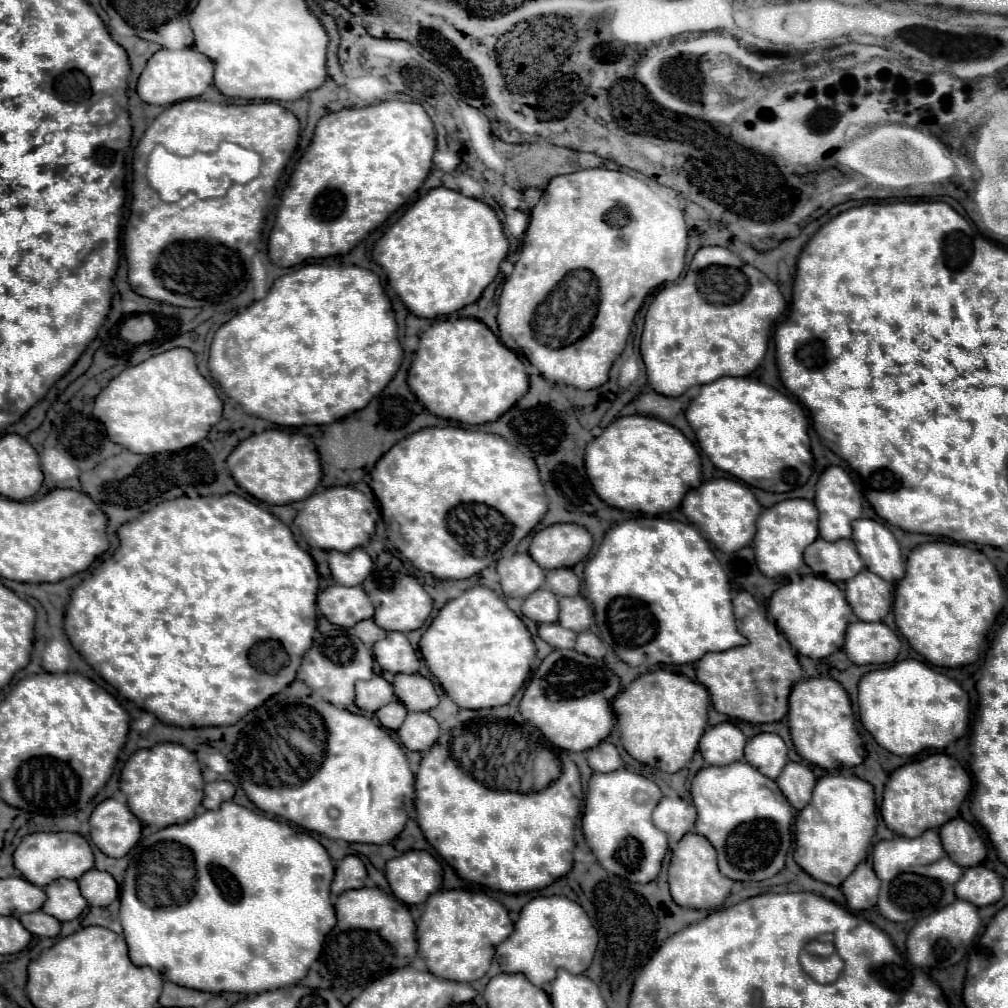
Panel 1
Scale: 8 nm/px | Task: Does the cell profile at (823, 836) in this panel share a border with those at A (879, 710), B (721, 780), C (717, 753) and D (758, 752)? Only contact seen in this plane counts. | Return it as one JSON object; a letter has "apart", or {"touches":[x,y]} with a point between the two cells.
{"A":"apart","B":{"touches":[792,831]},"C":"apart","D":"apart"}

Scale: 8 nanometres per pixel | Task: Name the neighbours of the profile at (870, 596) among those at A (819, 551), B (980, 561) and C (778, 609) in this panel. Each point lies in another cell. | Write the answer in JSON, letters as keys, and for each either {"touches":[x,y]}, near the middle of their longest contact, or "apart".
{"A":{"touches":[854,575]},"B":{"touches":[893,596]},"C":{"touches":[848,602]}}

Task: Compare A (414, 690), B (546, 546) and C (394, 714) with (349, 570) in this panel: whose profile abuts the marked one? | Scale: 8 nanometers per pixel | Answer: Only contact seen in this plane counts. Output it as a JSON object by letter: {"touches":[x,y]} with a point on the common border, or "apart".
{"A":"apart","B":"apart","C":"apart"}

